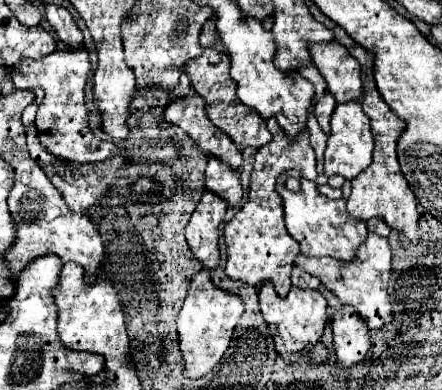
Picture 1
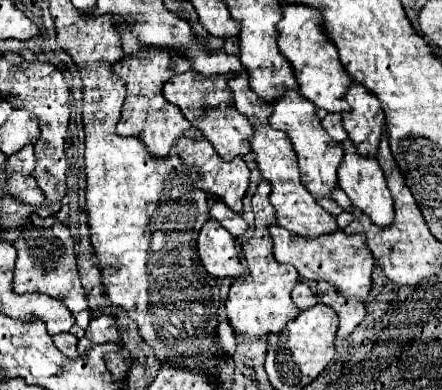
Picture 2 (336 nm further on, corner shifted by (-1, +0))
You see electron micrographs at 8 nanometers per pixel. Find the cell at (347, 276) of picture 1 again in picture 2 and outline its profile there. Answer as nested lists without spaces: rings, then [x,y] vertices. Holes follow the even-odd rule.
[[[272,226],[272,230],[269,231],[274,244],[274,258],[282,264],[292,264],[302,280],[328,282],[336,286],[336,290],[344,298],[358,298],[362,302],[368,300],[372,288],[372,270],[376,260],[366,244],[364,234],[348,236],[342,230],[338,230],[334,234],[320,236],[320,238],[302,238],[280,226]],[[292,244],[300,244],[300,252],[296,252],[296,256],[292,256]]]

